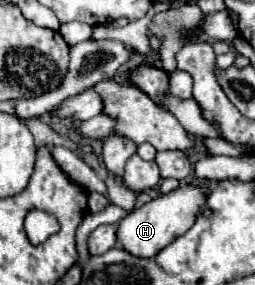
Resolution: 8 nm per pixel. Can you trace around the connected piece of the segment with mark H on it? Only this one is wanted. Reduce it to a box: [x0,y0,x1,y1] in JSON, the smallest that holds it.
[118,183,210,257]

